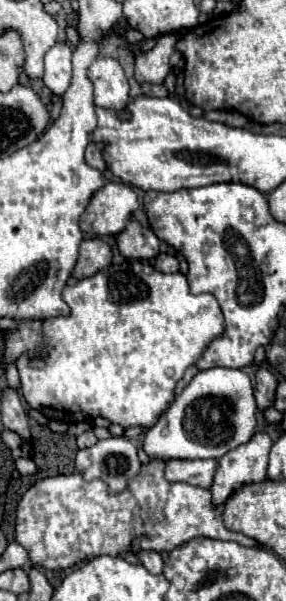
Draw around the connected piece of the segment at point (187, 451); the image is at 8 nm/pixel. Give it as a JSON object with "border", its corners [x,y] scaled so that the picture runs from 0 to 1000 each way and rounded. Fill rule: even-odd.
{"border":[[[745,611],[724,617],[696,617],[668,637],[633,651],[612,671],[591,677],[556,700],[514,714],[500,730],[500,750],[535,764],[773,764],[794,750],[864,737],[899,710],[899,671],[885,661],[885,637],[864,621],[843,614],[794,614],[794,611]]]}

